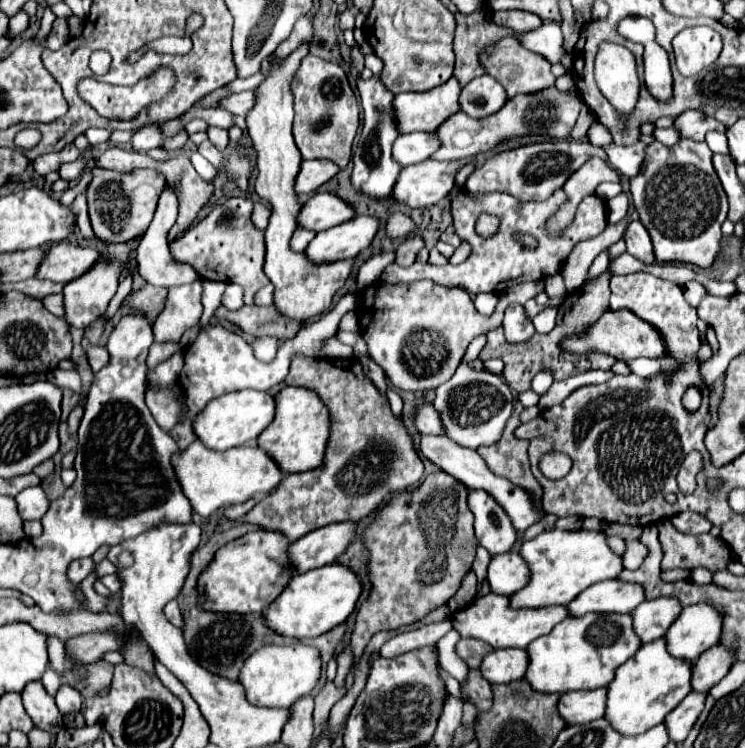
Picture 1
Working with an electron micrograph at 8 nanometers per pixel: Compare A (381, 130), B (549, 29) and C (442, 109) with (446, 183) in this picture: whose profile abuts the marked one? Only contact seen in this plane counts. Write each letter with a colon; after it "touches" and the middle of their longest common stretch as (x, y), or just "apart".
A: touches (395, 181)
B: apart
C: apart

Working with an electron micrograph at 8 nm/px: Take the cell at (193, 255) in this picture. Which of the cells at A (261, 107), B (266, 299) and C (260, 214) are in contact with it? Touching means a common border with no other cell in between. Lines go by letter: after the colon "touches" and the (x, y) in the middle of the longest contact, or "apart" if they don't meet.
A: touches (264, 258)
B: touches (258, 290)
C: touches (254, 225)

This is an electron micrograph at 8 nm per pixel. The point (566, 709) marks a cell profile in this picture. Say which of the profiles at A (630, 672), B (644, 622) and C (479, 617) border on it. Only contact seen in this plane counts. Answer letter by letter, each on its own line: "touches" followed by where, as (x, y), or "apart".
A: touches (605, 701)
B: apart
C: apart

